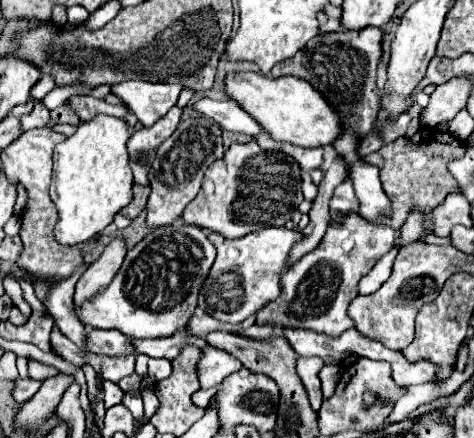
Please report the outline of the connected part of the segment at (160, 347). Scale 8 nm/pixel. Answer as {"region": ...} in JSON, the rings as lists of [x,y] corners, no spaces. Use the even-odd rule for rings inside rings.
{"region":[[[181,328],[177,334],[161,340],[135,340],[135,344],[137,344],[135,354],[149,354],[151,358],[167,358],[167,360],[175,360],[181,354],[181,348],[187,344],[197,346],[199,350],[209,346],[205,338],[193,336],[187,328]]]}

